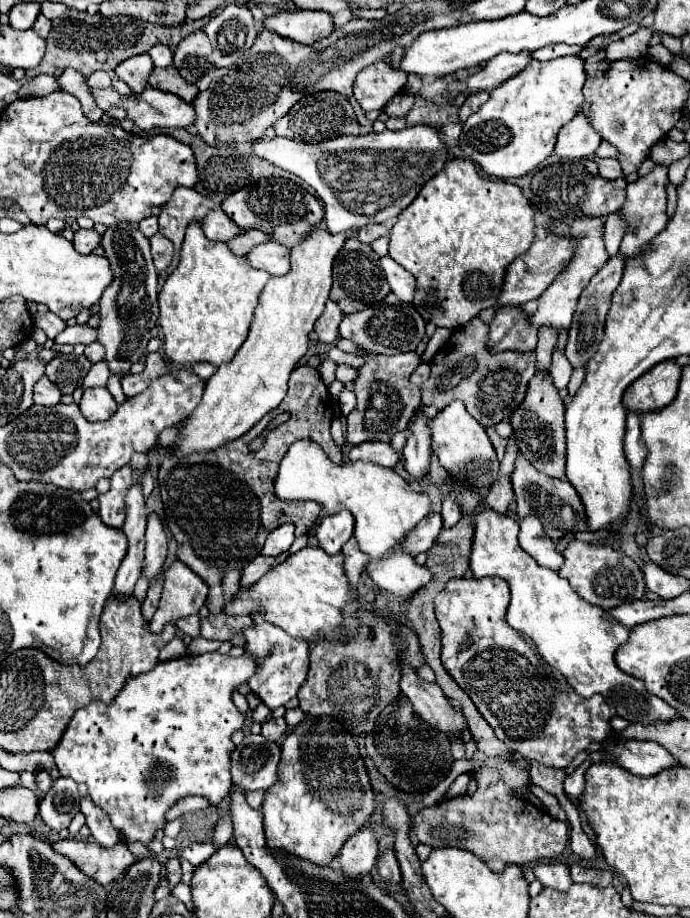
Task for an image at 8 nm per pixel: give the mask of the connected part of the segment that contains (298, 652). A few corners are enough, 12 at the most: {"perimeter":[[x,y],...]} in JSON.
{"perimeter":[[252,617],[244,650],[260,661],[248,681],[274,711],[296,697],[310,647]]}

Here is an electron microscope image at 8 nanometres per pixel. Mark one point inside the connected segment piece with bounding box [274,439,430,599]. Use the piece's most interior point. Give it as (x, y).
(385, 507)

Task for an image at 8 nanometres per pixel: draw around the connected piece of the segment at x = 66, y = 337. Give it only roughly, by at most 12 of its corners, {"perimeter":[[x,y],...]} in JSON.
{"perimeter":[[88,325],[66,327],[56,343],[92,343],[96,329]]}

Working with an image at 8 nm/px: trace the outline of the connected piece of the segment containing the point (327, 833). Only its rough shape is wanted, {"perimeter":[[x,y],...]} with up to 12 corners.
{"perimeter":[[306,717],[262,801],[268,849],[334,861],[374,811],[358,741]]}

